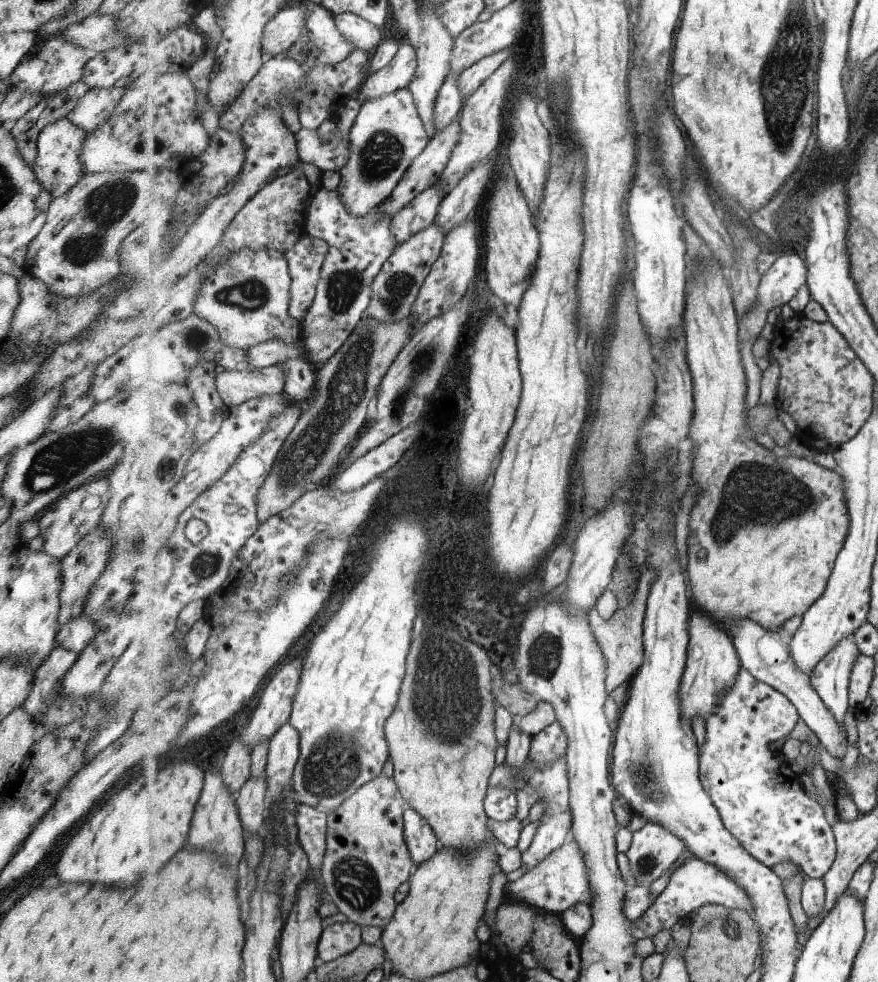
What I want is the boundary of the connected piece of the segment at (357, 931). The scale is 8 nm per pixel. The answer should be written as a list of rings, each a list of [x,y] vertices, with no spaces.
[[[353,921],[335,923],[324,928],[318,946],[319,958],[325,963],[356,951],[364,942],[363,928]]]

